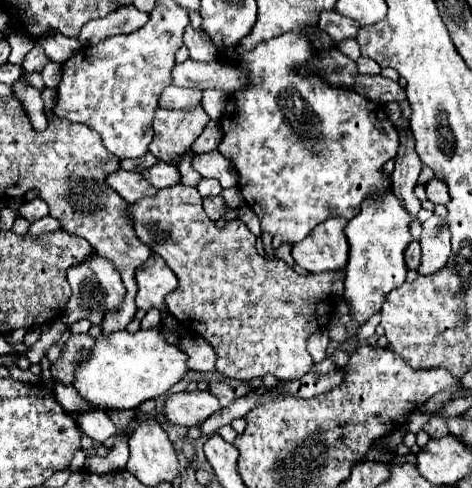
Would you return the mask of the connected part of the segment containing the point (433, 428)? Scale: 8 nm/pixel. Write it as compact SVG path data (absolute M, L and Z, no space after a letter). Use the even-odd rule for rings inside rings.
M432 417L430 425L424 427L424 431L432 437L432 439L440 439L444 435L448 435L448 427L446 427L446 421L440 419L440 417Z

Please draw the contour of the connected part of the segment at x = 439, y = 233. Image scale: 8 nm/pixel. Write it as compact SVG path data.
M432 215L422 223L420 235L422 247L422 263L418 267L420 275L432 275L440 271L450 257L450 231L444 217Z

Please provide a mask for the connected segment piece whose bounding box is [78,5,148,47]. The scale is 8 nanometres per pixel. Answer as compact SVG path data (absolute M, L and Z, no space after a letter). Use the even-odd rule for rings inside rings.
M134 5L118 7L116 11L108 13L106 17L88 21L82 27L80 35L78 35L78 41L80 41L82 47L96 45L96 43L100 43L100 41L104 41L108 37L138 31L146 21L148 21L148 15L142 13L142 11L138 11Z

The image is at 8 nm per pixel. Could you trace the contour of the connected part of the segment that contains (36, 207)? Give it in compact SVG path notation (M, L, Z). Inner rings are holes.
M32 199L32 201L28 201L28 203L24 203L20 207L18 215L32 223L32 221L38 221L38 219L42 219L42 217L48 215L48 205L42 199Z

